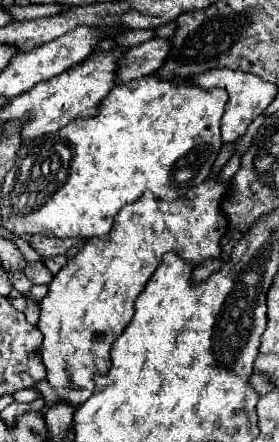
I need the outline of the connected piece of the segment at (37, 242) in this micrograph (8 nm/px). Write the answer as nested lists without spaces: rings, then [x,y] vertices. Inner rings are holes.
[[[34,235],[30,239],[30,247],[40,257],[64,255],[72,245],[78,245],[78,243],[80,243],[80,239],[52,239],[52,237],[42,237],[42,235]]]

